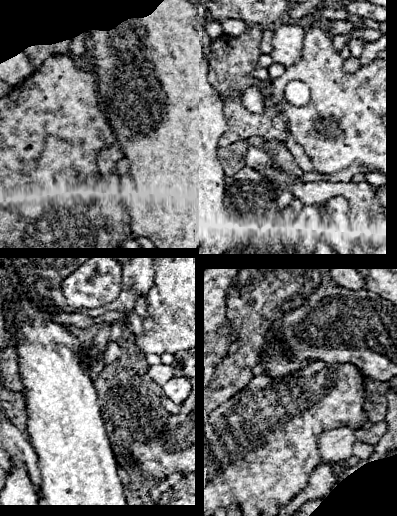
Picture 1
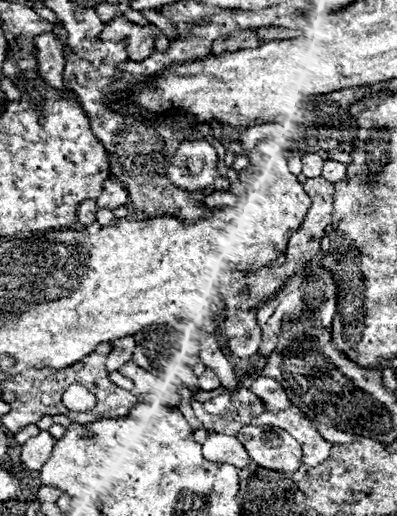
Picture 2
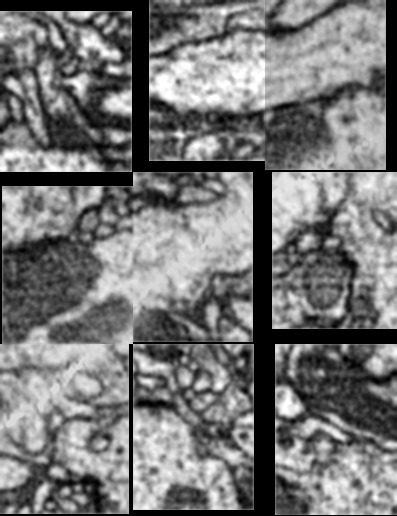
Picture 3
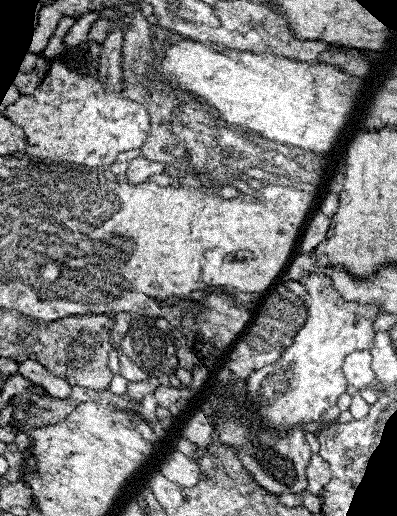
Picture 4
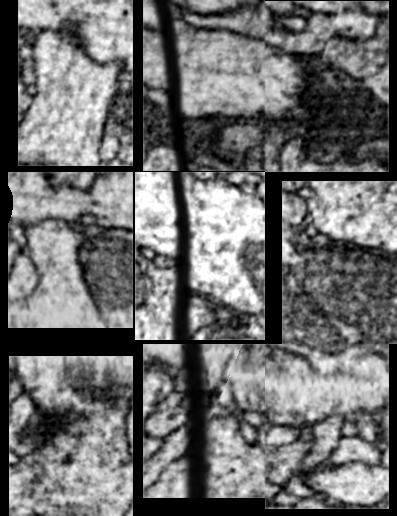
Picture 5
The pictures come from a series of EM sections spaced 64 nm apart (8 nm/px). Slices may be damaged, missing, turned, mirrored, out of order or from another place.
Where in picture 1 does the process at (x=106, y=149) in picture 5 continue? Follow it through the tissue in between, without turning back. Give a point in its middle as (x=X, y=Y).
(x=177, y=389)

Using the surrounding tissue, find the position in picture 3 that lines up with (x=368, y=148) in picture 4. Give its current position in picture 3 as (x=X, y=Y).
(x=335, y=106)

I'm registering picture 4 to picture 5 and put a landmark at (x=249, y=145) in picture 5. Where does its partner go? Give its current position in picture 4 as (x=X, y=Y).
(x=195, y=139)

